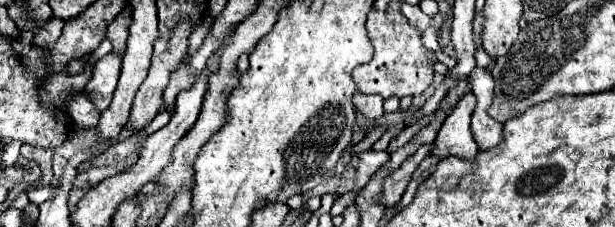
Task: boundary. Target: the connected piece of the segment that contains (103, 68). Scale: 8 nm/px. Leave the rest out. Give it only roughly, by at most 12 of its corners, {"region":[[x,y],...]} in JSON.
{"region":[[106,54],[94,64],[84,94],[104,112],[110,106],[120,56]]}

